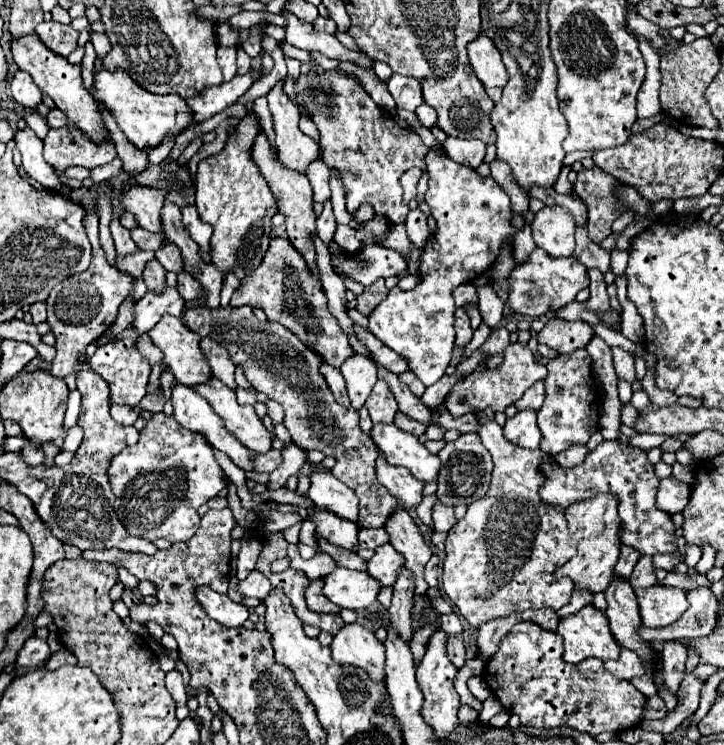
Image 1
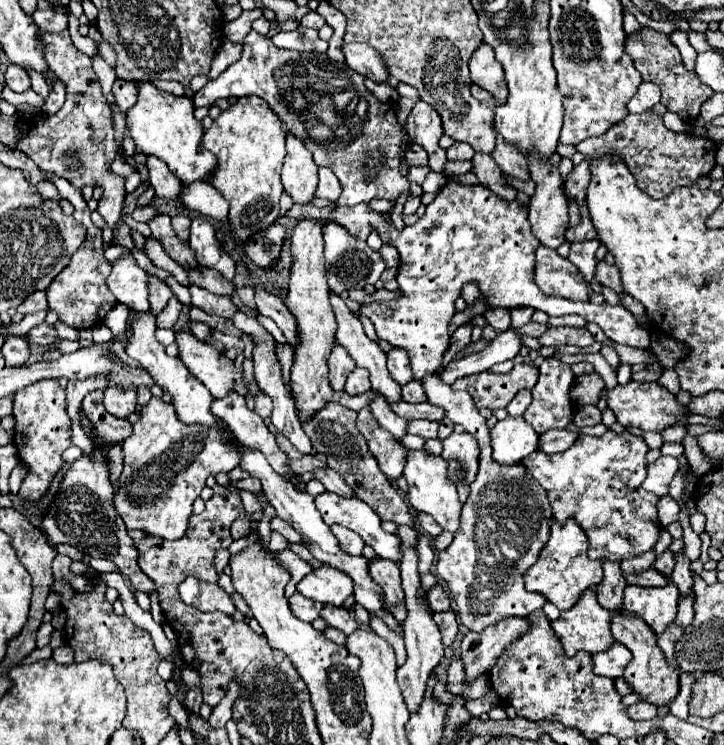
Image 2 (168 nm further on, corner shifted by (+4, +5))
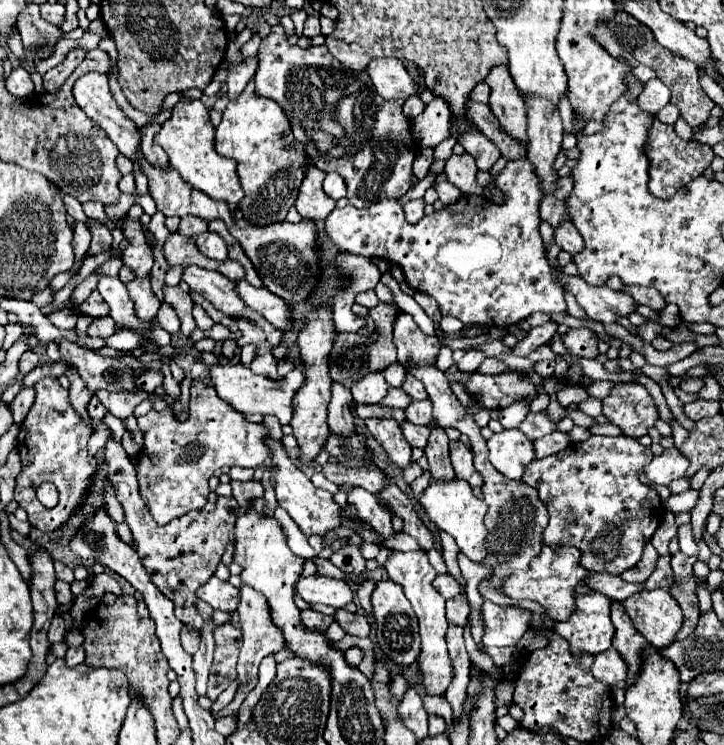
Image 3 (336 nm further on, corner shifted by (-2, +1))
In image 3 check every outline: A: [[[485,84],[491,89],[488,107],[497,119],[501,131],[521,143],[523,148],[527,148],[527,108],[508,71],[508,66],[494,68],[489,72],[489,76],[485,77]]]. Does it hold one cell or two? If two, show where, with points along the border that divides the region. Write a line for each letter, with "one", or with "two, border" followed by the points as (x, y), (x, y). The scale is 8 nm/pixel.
A: one

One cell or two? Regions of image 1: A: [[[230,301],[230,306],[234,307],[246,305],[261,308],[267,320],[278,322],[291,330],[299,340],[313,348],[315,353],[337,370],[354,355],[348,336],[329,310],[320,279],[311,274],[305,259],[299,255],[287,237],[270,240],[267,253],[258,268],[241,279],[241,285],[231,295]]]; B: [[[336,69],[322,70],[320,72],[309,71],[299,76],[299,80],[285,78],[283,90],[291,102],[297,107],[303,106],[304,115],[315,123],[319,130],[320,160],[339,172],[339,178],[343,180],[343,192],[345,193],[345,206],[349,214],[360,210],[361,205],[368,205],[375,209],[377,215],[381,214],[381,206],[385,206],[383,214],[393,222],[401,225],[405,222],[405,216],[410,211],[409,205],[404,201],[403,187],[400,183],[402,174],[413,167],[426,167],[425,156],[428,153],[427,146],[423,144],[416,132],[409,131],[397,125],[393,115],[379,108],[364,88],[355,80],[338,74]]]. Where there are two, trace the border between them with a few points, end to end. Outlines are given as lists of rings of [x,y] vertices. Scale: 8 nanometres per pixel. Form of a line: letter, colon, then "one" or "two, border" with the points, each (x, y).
A: one
B: one

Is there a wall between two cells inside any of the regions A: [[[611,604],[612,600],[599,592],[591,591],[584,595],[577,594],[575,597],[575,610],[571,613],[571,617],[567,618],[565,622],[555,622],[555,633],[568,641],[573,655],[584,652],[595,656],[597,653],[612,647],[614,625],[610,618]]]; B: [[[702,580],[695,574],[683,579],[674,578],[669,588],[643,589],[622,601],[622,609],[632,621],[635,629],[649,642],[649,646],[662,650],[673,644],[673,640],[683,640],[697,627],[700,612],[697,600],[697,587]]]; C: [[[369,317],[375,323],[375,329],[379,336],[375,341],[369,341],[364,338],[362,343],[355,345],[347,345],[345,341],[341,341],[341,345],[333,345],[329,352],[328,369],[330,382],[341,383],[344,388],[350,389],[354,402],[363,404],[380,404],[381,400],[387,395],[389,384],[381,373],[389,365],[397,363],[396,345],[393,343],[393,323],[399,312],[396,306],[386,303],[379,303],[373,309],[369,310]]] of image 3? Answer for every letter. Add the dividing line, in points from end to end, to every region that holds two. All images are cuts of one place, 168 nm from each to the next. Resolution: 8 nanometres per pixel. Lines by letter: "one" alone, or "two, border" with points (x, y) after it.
A: one
B: two, border (668, 588), (670, 596), (676, 602), (682, 614), (682, 624), (675, 635), (676, 639)
C: two, border (380, 372), (367, 374), (350, 389)

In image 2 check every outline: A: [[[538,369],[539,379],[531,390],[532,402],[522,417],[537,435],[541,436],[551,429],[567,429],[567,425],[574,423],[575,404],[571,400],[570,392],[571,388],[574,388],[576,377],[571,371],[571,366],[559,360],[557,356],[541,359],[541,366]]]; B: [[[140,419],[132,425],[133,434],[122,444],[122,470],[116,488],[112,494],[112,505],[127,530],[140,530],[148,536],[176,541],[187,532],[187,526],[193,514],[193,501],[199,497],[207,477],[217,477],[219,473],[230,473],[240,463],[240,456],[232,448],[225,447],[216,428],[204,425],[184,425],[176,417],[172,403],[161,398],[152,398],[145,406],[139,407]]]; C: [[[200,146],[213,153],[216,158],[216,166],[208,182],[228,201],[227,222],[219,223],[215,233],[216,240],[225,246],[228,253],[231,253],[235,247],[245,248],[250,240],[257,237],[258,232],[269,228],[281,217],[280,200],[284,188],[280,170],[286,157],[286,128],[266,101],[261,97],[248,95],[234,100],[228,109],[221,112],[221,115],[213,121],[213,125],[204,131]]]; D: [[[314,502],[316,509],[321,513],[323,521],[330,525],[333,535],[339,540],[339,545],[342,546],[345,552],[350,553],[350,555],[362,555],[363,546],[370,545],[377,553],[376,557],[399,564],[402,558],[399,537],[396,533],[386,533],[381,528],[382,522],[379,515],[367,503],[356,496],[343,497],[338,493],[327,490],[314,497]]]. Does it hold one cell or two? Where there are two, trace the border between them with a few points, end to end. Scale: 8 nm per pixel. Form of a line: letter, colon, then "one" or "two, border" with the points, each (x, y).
A: one
B: one
C: one
D: two, border (330, 525), (333, 523), (342, 524), (354, 530), (366, 544)

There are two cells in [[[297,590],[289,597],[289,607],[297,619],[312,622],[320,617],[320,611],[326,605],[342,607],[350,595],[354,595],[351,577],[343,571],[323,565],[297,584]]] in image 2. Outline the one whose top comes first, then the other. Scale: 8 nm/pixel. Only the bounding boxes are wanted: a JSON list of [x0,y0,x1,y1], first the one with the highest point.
[[297,565,354,608],[288,592,324,622]]

